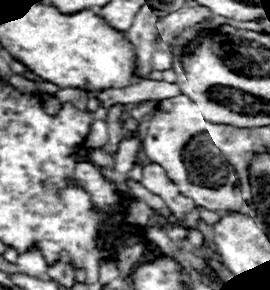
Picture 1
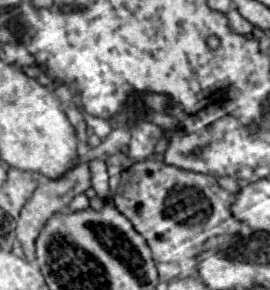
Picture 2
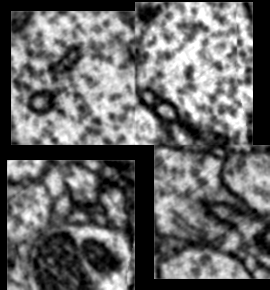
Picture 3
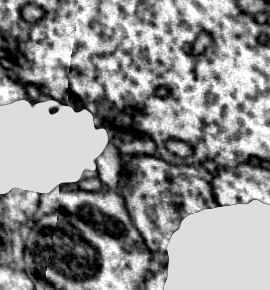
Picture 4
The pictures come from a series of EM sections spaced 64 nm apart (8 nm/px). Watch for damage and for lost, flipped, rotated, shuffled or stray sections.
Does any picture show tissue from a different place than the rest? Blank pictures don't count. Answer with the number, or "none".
none

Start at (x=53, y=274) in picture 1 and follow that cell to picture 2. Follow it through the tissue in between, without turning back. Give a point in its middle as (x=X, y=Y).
(x=240, y=26)

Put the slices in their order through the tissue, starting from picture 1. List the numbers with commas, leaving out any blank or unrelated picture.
1, 2, 4, 3

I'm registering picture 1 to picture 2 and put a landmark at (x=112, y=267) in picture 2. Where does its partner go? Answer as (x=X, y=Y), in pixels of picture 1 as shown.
(x=242, y=84)

